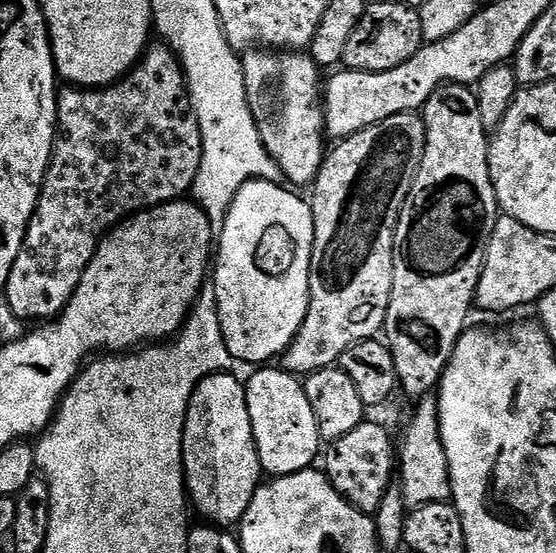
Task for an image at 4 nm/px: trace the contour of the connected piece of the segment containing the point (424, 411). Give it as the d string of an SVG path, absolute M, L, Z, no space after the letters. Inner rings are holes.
M423 399L418 402L415 414L407 425L407 434L397 453L397 469L403 473L401 488L408 506L432 505L438 501L447 501L451 496L451 476L445 447L439 430L439 406L434 400Z

